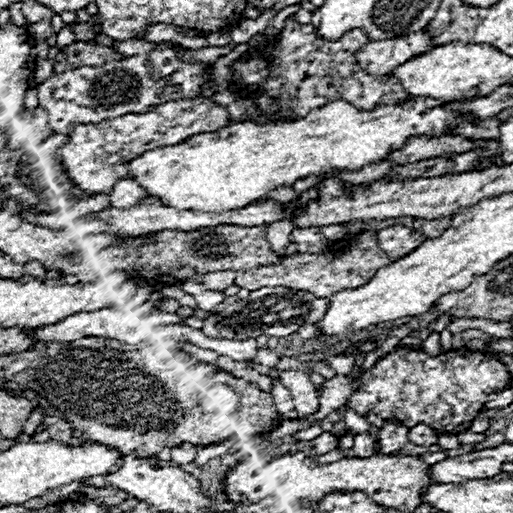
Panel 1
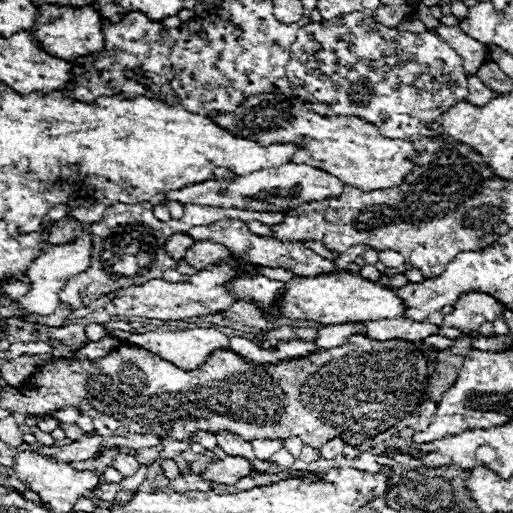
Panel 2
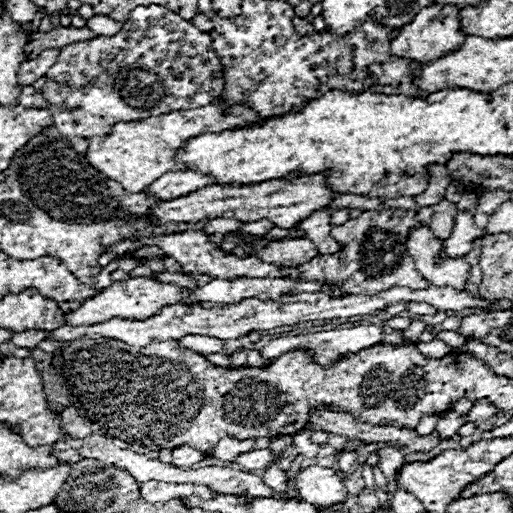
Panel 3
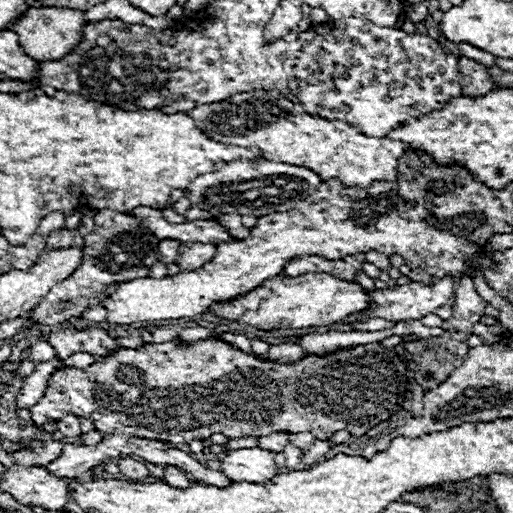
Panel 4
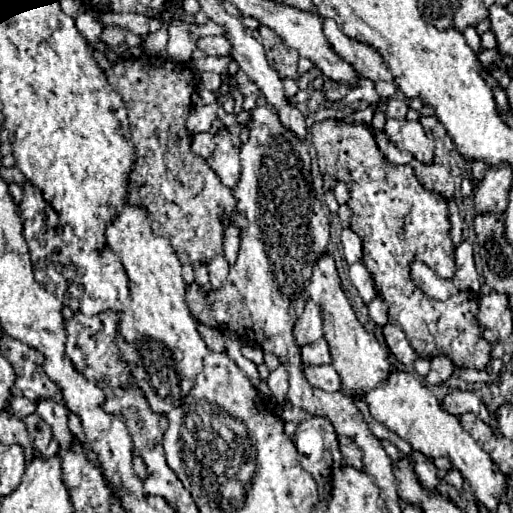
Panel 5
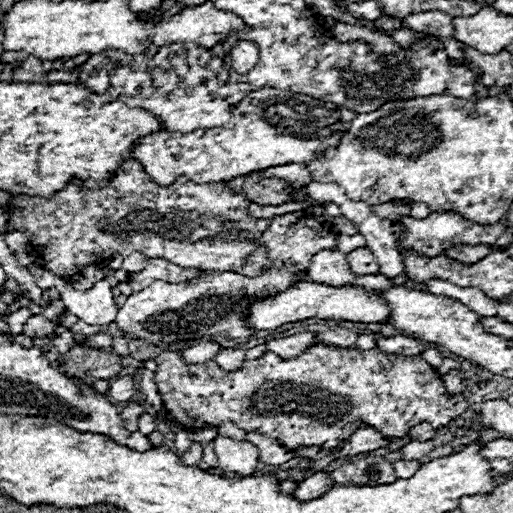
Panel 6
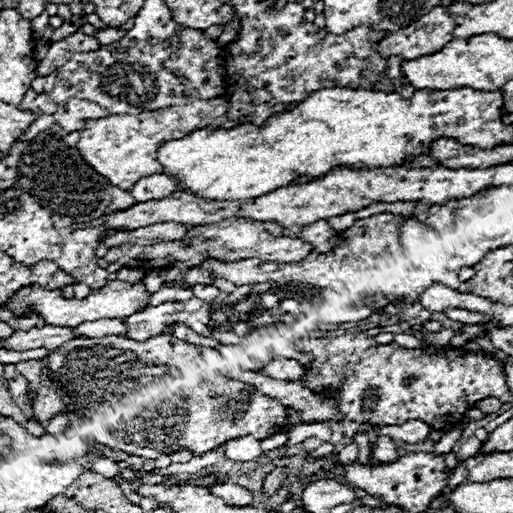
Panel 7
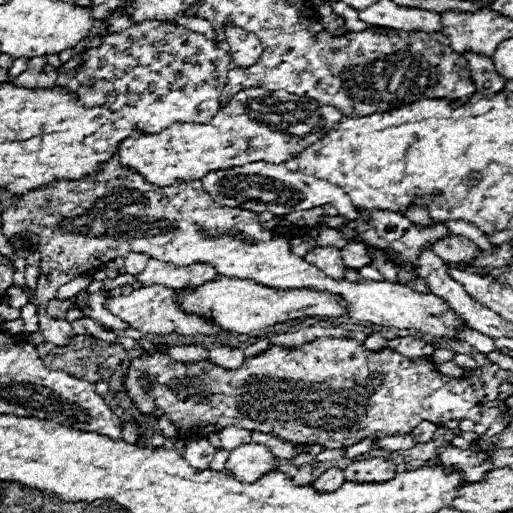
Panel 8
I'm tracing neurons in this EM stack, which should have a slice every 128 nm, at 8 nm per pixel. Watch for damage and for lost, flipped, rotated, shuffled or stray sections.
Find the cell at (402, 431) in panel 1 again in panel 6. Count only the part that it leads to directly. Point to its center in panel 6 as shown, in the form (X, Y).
(377, 471)

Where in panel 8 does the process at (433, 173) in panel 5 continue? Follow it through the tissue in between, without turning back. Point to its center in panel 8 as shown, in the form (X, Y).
(282, 450)

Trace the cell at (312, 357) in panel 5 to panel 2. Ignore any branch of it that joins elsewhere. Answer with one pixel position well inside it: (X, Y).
(176, 246)

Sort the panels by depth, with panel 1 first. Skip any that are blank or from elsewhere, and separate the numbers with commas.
1, 7, 3, 2, 4, 8, 6, 5

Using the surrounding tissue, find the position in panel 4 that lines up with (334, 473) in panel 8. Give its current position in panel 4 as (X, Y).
(178, 473)

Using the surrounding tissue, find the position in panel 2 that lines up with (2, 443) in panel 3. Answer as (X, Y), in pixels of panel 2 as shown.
(510, 443)

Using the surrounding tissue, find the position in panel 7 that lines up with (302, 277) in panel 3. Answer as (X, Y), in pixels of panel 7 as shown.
(306, 275)

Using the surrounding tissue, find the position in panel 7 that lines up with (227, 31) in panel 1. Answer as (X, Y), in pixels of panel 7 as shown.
(228, 25)

